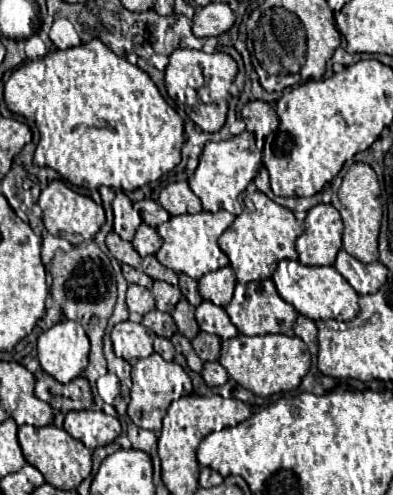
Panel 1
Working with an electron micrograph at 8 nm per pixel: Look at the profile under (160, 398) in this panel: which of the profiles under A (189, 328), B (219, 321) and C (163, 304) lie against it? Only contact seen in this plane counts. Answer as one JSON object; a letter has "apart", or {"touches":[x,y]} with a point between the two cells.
{"A":"apart","B":"apart","C":"apart"}

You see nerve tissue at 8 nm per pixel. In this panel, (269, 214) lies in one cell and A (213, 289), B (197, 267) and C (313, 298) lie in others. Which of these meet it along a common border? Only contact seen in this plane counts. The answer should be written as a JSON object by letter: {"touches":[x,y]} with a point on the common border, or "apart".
{"A":{"touches":[234,273]},"B":{"touches":[218,243]},"C":{"touches":[280,261]}}

